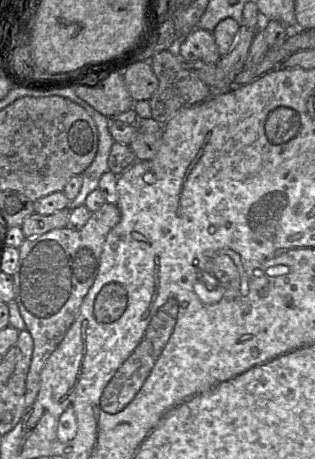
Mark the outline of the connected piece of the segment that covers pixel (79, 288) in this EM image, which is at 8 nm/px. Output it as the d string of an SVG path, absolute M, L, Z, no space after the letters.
M105 202L92 212L78 231L52 229L40 236L25 238L19 246L19 261L13 277L14 301L33 339L33 353L26 378L25 405L36 399L41 371L76 319L84 297L97 276L100 256L109 231L120 221L116 204Z

